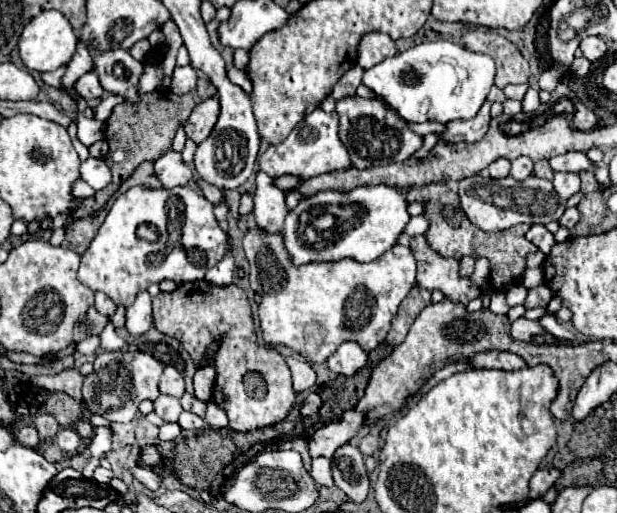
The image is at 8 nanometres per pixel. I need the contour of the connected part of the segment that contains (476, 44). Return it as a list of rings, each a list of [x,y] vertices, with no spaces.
[[[470,28],[464,34],[464,44],[472,52],[482,52],[492,56],[496,62],[496,86],[504,88],[506,84],[526,84],[530,70],[528,62],[520,54],[520,50],[506,40],[504,36],[496,34],[494,30],[480,30]]]

